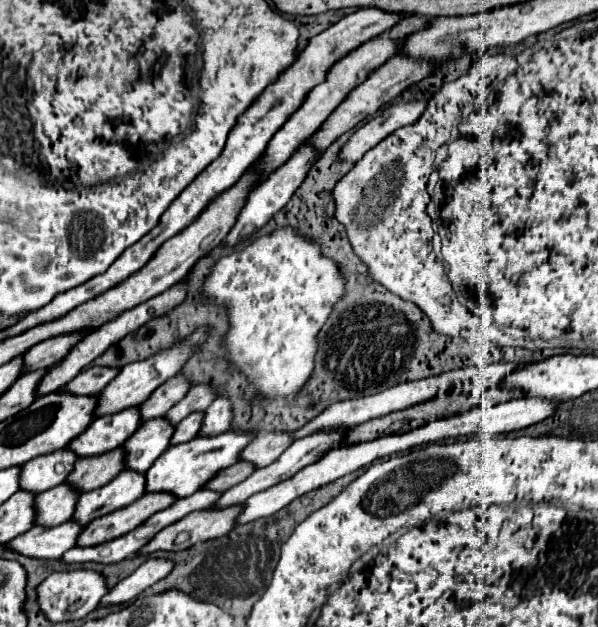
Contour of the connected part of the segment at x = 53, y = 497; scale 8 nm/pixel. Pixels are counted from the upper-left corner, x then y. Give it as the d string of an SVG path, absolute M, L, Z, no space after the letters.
M64 482L56 488L50 488L48 492L42 492L36 496L36 524L40 526L56 526L72 518L72 512L76 510L76 500L80 498L80 492L72 488L72 484Z

